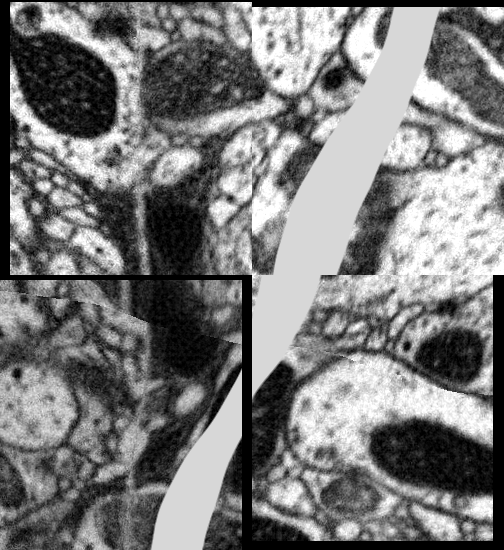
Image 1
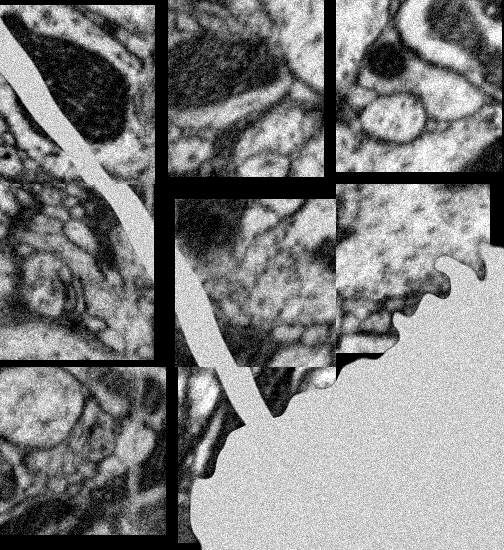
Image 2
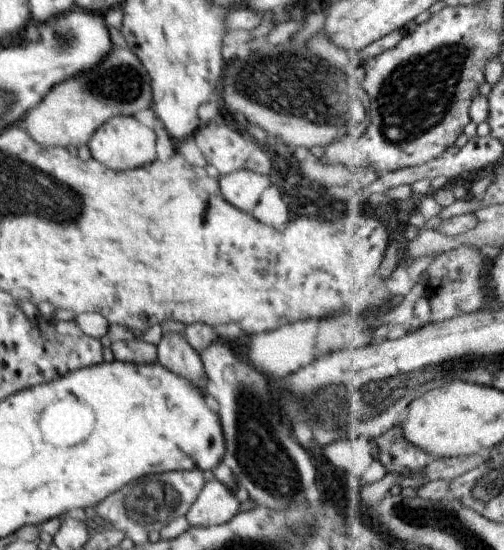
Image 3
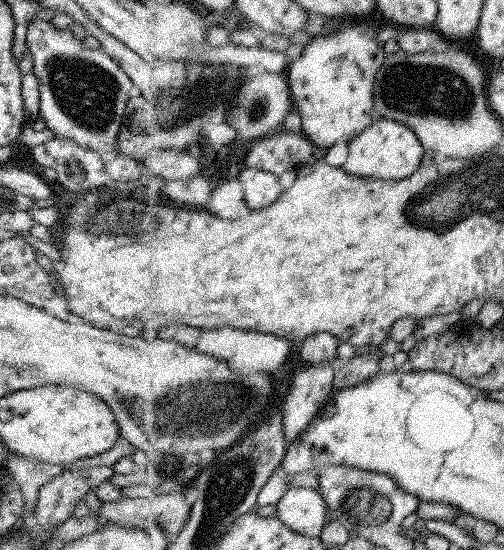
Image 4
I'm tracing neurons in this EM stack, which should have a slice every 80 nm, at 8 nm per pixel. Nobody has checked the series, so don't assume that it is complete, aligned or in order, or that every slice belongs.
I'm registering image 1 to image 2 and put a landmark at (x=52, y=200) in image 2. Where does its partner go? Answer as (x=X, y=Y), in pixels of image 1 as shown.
(x=53, y=199)

